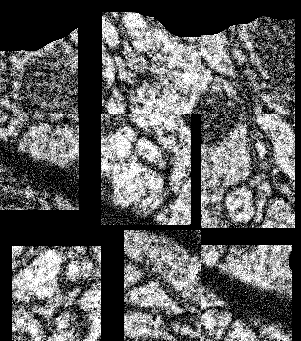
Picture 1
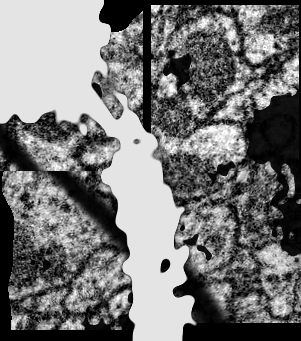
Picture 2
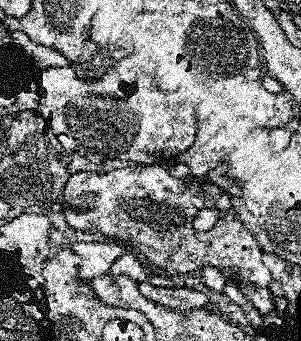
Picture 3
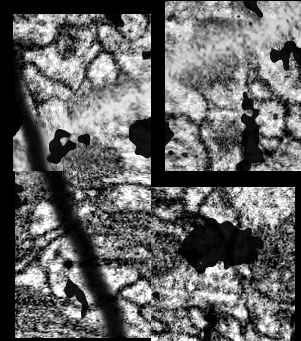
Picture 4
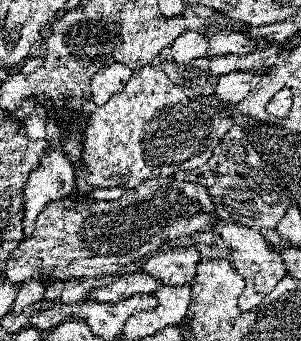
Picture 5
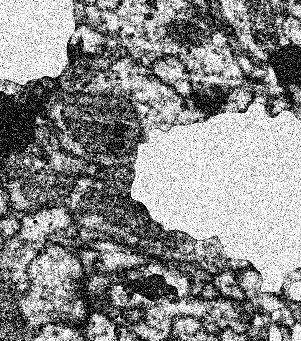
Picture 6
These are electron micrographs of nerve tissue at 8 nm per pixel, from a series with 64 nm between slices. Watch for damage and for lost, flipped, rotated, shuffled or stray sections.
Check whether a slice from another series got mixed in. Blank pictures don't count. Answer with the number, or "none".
none

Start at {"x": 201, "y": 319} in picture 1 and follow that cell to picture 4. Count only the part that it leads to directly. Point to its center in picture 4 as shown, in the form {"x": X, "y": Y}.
{"x": 195, "y": 317}

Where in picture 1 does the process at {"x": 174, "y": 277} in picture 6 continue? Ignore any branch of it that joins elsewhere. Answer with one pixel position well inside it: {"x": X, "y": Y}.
{"x": 152, "y": 295}

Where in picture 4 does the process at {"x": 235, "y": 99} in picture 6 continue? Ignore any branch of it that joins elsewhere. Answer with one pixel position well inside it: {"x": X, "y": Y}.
{"x": 214, "y": 211}

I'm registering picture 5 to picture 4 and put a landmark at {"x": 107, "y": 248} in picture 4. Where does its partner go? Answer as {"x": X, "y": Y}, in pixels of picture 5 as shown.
{"x": 175, "y": 230}

